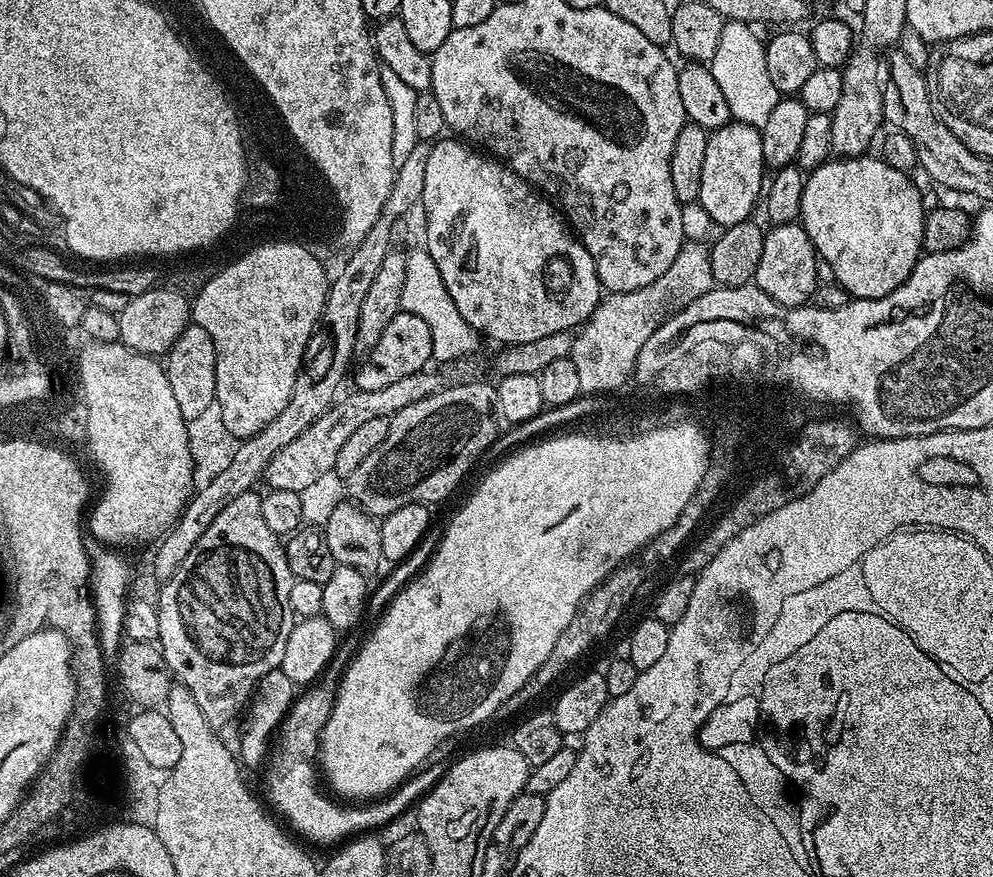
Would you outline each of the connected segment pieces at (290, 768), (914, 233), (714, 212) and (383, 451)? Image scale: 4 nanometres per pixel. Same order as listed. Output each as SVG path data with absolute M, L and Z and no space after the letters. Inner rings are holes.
M337 643L336 653L330 658L324 672L297 695L296 701L282 718L276 735L270 741L270 751L262 768L264 792L268 795L267 803L271 811L301 841L309 845L339 846L361 834L375 833L375 828L386 827L391 820L398 819L412 803L413 807L443 778L446 771L445 765L429 763L413 772L399 788L392 789L388 795L367 802L341 802L322 787L322 773L318 767L320 735L334 710L340 679L344 677L348 663L355 656L356 650L355 643Z
M872 154L863 156L850 156L847 158L829 158L824 164L819 164L817 168L811 169L807 173L804 181L804 189L802 190L801 208L799 214L799 223L804 225L806 234L810 238L810 242L816 248L816 255L821 261L828 263L828 268L832 271L832 276L845 288L849 293L849 297L857 300L873 300L874 298L882 298L886 294L890 294L894 290L898 290L898 286L902 286L906 282L906 278L910 278L910 274L914 270L917 260L922 255L922 230L924 229L924 217L926 215L926 207L920 201L920 192L911 184L909 173L894 170L894 166L886 166L886 162L877 158Z
M729 122L709 131L706 158L702 165L702 190L698 203L721 229L749 219L762 200L766 188L766 165L762 158L760 129L749 124Z
M461 382L451 388L443 388L440 392L422 398L422 402L410 402L410 406L402 406L388 420L386 438L382 438L382 446L368 455L354 470L354 474L346 477L351 503L358 504L360 509L373 518L383 518L394 514L402 506L423 504L433 506L444 500L464 480L464 475L472 468L472 463L483 457L484 451L495 442L498 435L497 413L494 411L494 388L490 384L468 384Z

